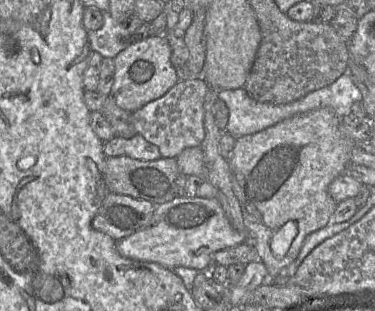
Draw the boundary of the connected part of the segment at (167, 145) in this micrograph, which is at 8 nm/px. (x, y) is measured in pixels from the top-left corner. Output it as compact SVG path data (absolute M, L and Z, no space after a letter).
M203 79L178 80L163 96L133 113L138 134L156 145L162 157L177 157L184 149L201 146L205 138L204 99L208 85Z

